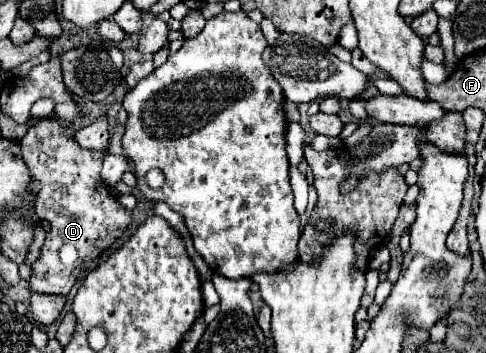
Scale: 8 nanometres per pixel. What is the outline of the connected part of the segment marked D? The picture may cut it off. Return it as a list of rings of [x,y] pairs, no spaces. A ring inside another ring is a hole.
[[[41,118],[37,124],[33,124],[23,140],[19,142],[23,150],[25,164],[31,174],[31,184],[27,190],[35,194],[35,214],[41,220],[49,220],[49,232],[43,244],[41,258],[33,264],[33,276],[29,280],[31,290],[39,294],[69,294],[69,290],[75,286],[77,278],[83,276],[85,270],[99,258],[105,250],[113,246],[117,238],[123,236],[125,228],[133,224],[133,216],[129,210],[125,210],[117,198],[113,196],[111,188],[101,180],[101,164],[105,152],[101,150],[85,150],[75,142],[75,128],[61,118]]]

